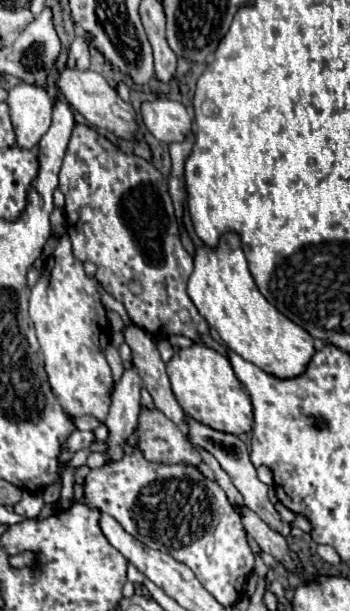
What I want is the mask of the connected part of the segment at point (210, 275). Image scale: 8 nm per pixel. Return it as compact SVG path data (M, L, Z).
M224 233L216 249L200 247L196 251L194 271L188 281L188 295L200 315L208 321L212 329L218 331L222 341L232 351L236 351L240 357L254 363L272 377L300 377L306 371L312 355L316 353L310 333L284 317L256 289L240 245L240 237L236 233Z

